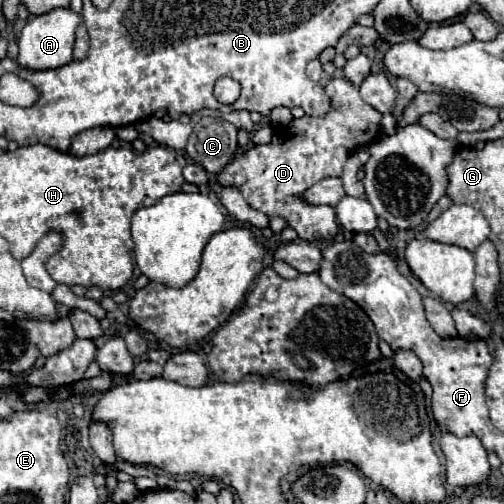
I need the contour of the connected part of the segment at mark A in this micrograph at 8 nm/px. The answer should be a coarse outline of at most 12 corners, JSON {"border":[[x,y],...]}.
{"border":[[53,9],[31,17],[17,43],[25,69],[73,61],[81,15]]}

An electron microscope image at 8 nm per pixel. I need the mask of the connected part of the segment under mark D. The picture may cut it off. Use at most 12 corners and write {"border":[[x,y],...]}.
{"border":[[329,79],[325,115],[293,119],[217,175],[305,241],[333,241],[333,207],[299,195],[341,177],[381,113]]}

